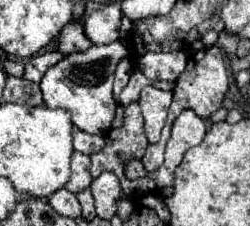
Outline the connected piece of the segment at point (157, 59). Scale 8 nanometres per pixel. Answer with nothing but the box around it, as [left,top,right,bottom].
[138,51,186,81]

